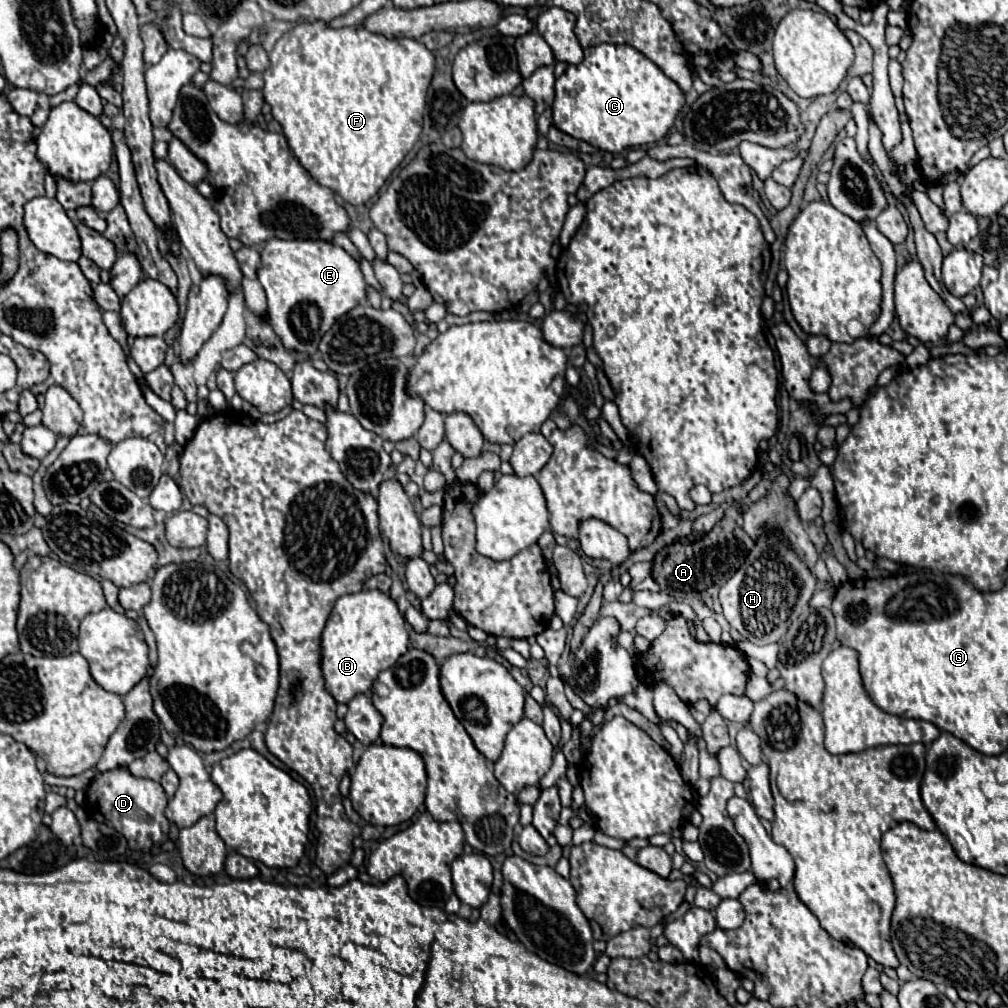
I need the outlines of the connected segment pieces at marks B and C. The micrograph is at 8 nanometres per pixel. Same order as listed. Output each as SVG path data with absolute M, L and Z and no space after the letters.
M361 591L335 601L321 633L321 671L325 689L337 703L349 703L355 695L367 693L381 671L395 665L407 651L409 635L397 603L381 591Z
M601 43L585 49L585 59L569 65L555 81L553 125L609 153L661 141L673 125L685 95L635 47Z

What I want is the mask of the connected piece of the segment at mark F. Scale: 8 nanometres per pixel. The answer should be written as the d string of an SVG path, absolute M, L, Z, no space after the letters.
M325 21L299 23L269 53L271 67L263 73L263 97L281 125L291 153L323 187L333 189L351 205L365 205L383 187L421 135L425 91L433 77L435 57L415 39L385 39L363 27L331 29Z

